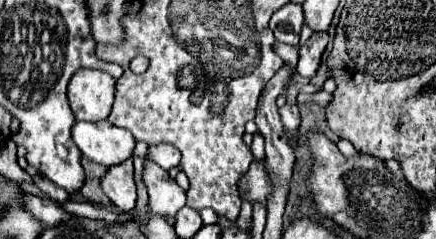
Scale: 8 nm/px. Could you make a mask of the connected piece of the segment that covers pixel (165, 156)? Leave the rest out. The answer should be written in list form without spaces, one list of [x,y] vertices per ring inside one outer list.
[[[152,145],[148,151],[152,161],[156,161],[166,171],[170,171],[172,167],[178,167],[180,163],[180,151],[174,145]]]

